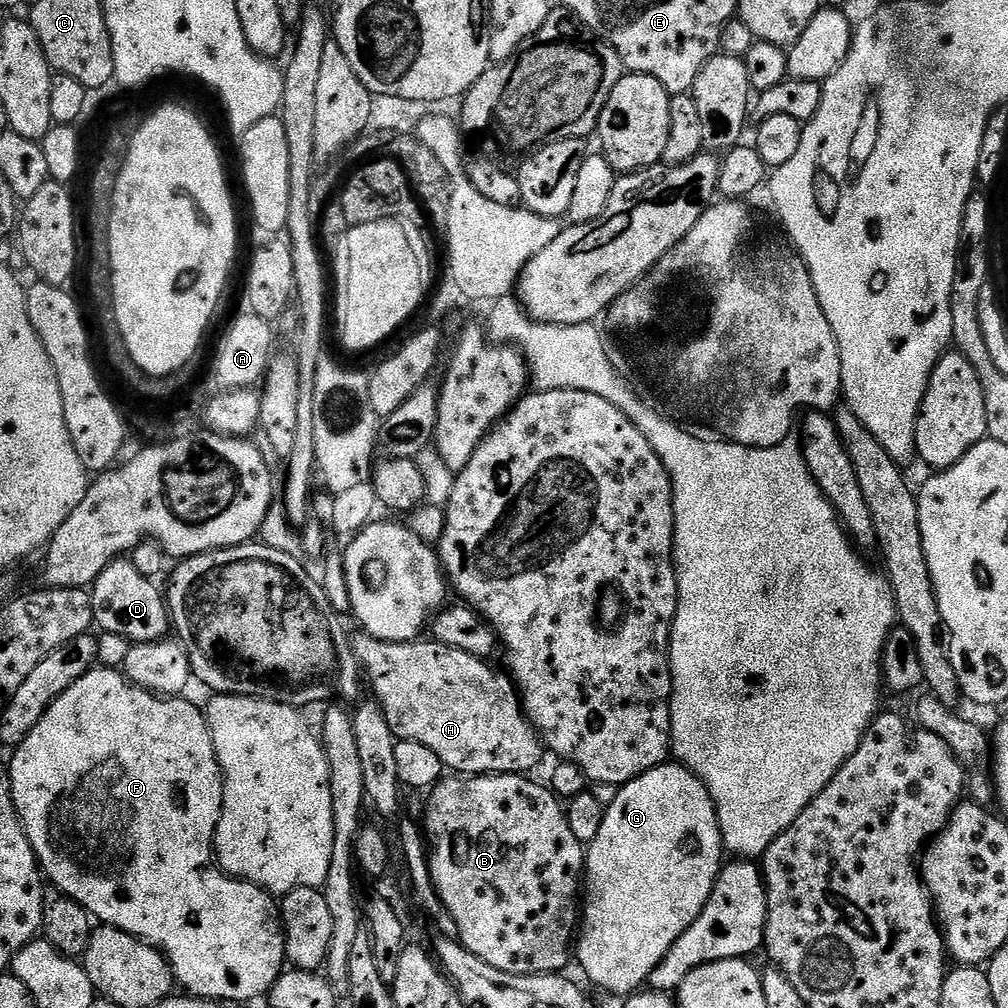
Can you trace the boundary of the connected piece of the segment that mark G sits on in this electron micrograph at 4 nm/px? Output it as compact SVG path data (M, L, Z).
M665 762L654 770L639 776L619 789L616 800L604 813L602 830L598 830L598 838L586 848L586 895L582 900L582 923L578 928L578 943L574 948L574 956L584 967L584 972L600 988L613 992L619 998L635 994L647 985L648 976L662 962L662 958L678 942L678 938L702 914L710 894L714 890L716 880L720 876L722 861L725 859L726 849L724 839L718 826L716 807L706 790L706 786L690 769L679 762Z

